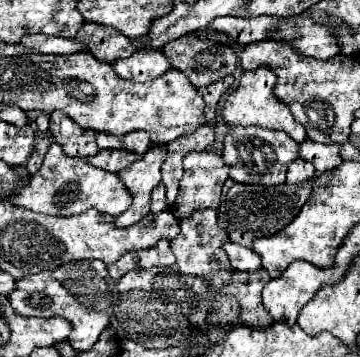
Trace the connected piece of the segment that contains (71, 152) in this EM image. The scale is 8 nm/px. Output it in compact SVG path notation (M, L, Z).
M62 112L50 114L50 134L68 156L84 158L98 152L96 132L78 126L74 120L70 120L70 116Z

